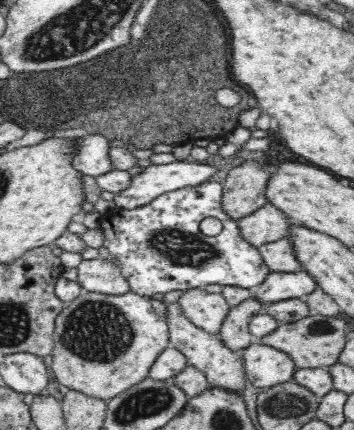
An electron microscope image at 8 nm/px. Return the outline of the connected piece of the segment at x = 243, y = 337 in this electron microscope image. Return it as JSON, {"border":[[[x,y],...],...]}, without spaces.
{"border":[[[250,296],[240,304],[232,306],[222,328],[220,328],[222,341],[232,350],[241,353],[250,345],[250,338],[252,338],[249,320],[252,320],[252,316],[256,316],[256,314],[264,313],[265,305],[256,297]]]}

